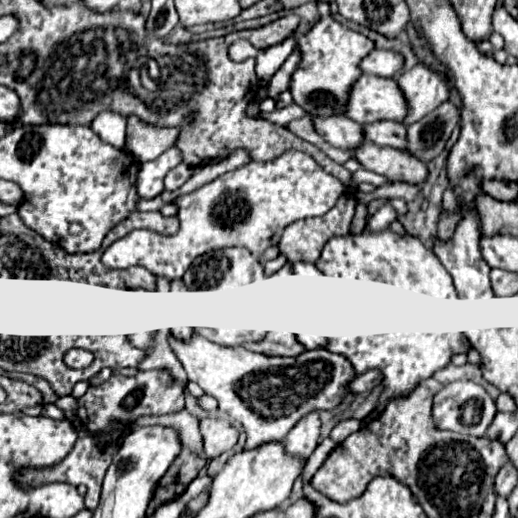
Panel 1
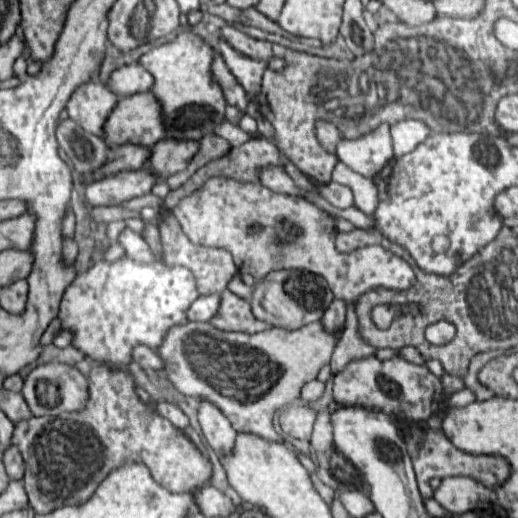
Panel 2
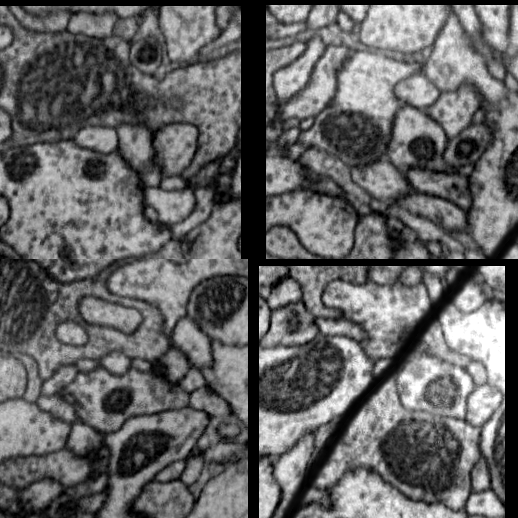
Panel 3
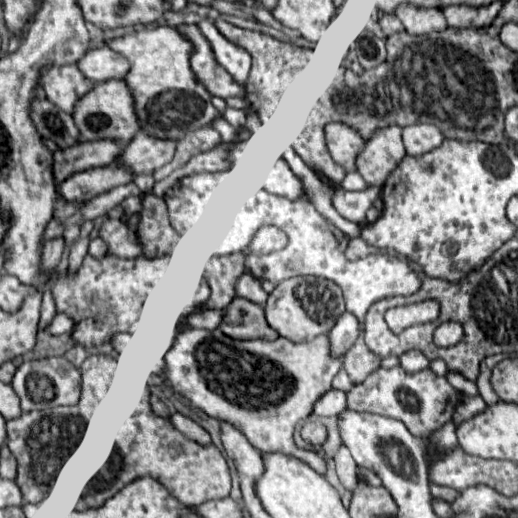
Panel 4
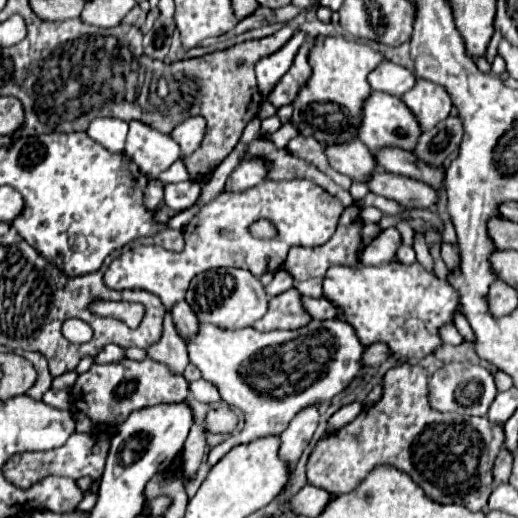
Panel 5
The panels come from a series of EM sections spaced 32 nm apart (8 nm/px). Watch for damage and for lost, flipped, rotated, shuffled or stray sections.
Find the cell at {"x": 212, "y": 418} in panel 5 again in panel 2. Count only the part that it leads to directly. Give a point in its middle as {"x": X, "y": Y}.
{"x": 297, "y": 422}

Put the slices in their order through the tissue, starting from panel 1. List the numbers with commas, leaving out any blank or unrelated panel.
1, 2, 5, 4, 3

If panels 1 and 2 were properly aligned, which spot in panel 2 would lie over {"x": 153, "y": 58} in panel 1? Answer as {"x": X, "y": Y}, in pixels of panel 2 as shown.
{"x": 364, "y": 71}

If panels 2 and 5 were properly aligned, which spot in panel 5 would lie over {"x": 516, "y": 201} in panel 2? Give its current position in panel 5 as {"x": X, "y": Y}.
{"x": 1, "y": 201}

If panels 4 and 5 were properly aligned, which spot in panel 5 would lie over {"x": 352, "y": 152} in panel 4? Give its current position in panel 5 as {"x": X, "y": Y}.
{"x": 180, "y": 142}

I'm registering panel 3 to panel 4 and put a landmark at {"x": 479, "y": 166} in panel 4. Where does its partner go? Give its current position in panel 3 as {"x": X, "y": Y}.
{"x": 38, "y": 168}

